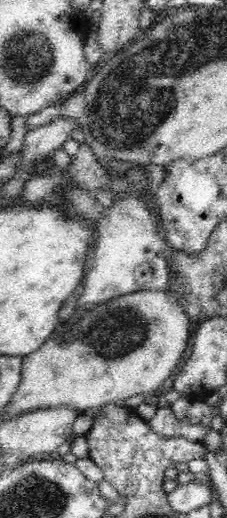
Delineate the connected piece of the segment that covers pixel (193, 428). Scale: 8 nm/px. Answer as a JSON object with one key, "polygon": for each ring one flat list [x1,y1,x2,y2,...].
{"polygon":[[170,406,157,407,155,415,147,423,152,431,166,438,184,437,198,441,204,438,206,430,199,423,189,423,174,417]]}

